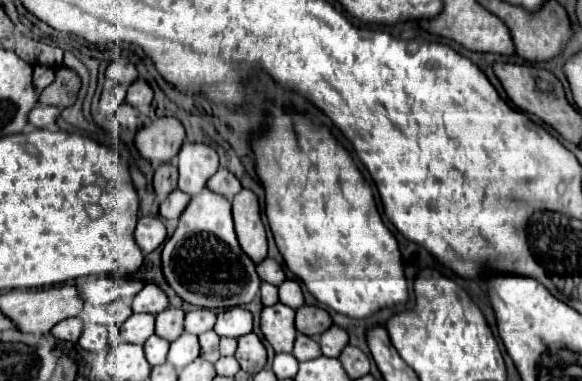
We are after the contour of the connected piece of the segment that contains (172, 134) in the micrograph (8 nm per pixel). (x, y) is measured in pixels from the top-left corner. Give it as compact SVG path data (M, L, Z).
M160 117L136 133L136 149L144 159L152 163L164 163L174 159L184 139L186 131L178 119Z

